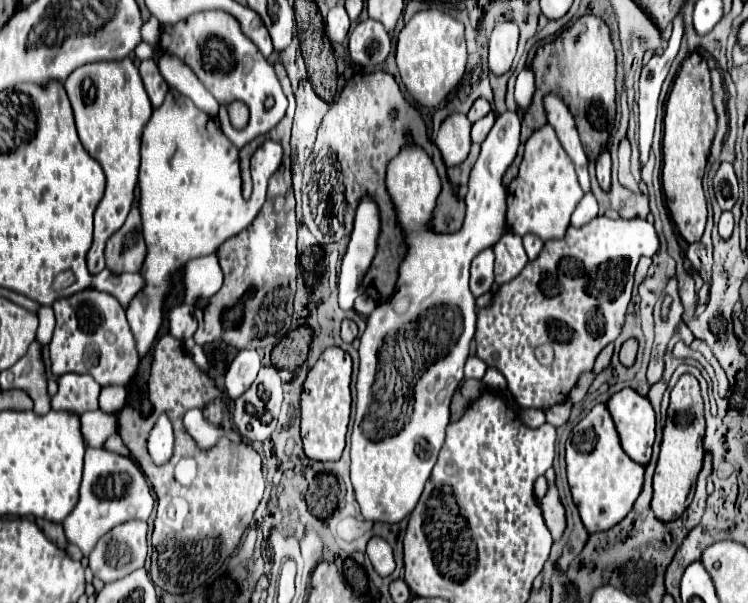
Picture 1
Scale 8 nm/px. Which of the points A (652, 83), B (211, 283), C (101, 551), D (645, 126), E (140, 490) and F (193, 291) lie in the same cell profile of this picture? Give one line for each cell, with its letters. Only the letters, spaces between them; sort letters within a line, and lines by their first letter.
A D
B F
C
E

